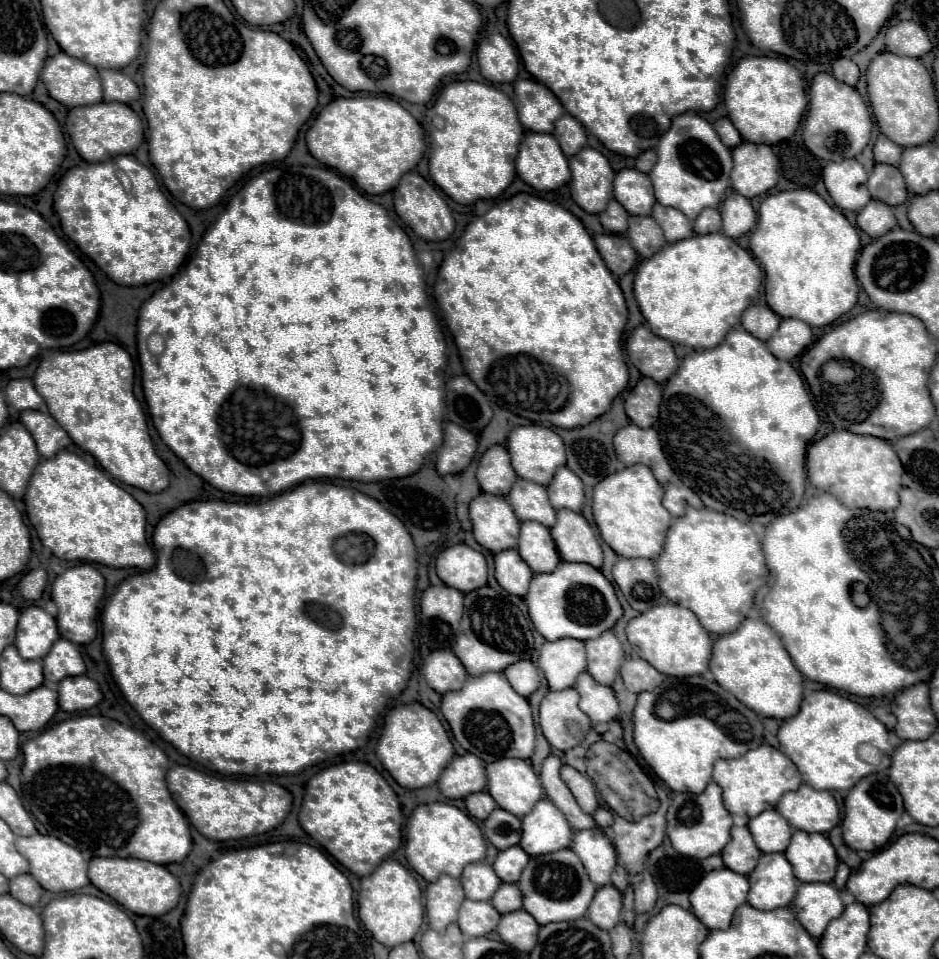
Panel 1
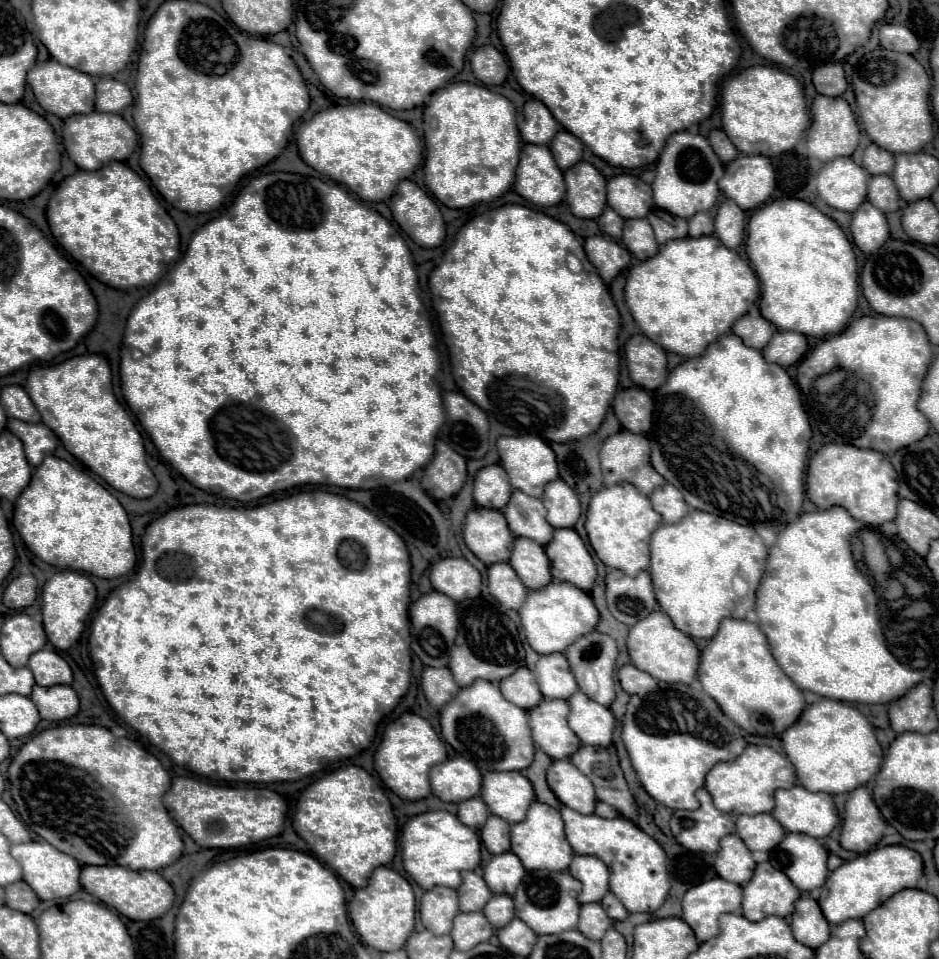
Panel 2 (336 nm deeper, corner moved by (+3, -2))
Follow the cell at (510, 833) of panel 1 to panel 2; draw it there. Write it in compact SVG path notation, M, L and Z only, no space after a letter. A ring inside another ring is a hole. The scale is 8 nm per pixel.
M490 815L486 825L480 829L480 837L492 855L510 851L510 825L500 817Z

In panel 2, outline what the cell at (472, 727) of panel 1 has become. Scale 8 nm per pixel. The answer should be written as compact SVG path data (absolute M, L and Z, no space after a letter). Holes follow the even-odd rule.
M474 681L440 711L440 733L452 749L472 761L482 773L522 771L534 759L534 741L530 735L528 713L506 701L496 683Z

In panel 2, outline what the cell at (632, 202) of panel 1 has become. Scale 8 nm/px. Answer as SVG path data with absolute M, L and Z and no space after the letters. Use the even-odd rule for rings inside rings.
M616 175L608 181L608 207L620 217L646 217L652 205L652 187L638 177Z

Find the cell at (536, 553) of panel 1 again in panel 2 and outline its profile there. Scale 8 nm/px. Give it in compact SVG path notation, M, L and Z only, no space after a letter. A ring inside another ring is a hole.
M518 537L514 541L512 557L508 563L528 589L542 589L552 581L550 563L546 561L544 549L530 539Z

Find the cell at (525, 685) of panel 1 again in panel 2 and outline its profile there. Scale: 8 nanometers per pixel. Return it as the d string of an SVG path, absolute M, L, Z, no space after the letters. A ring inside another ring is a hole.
M522 667L518 669L518 673L506 677L506 681L500 681L500 691L506 701L518 705L520 709L532 709L542 701L536 675L528 667Z

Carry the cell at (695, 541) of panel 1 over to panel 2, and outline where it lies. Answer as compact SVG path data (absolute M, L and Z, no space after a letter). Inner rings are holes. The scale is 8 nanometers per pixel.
M692 511L680 523L674 525L662 523L652 533L650 539L650 577L654 583L658 605L672 619L674 627L680 629L682 633L694 639L712 639L724 617L744 619L746 613L754 607L754 593L766 567L766 555L768 555L768 547L764 545L760 535L756 539L754 527L744 527L724 517L714 517L712 513L706 511ZM734 575L742 575L750 583L752 593L748 593L746 597L738 597L732 589Z

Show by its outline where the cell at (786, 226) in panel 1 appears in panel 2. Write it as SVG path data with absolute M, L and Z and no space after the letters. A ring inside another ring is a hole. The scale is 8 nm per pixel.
M776 199L756 209L748 221L746 255L760 281L760 313L766 321L776 325L778 329L798 331L810 337L834 335L848 325L848 319L858 305L856 253L836 221L820 213L816 207L800 199Z

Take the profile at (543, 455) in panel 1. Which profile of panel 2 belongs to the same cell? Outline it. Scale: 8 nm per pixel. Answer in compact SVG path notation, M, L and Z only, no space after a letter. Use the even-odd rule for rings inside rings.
M534 435L500 437L496 447L498 447L498 453L500 453L500 463L506 469L514 489L520 489L520 491L524 491L526 495L532 495L532 497L542 497L546 483L558 479L556 455L548 447L548 443L544 443L540 437L534 437Z

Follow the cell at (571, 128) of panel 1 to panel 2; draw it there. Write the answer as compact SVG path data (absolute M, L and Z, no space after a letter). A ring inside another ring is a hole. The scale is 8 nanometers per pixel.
M564 129L558 131L558 137L554 137L550 145L550 151L562 171L570 169L582 159L582 149L584 149L582 141L578 141L572 133L566 133Z

